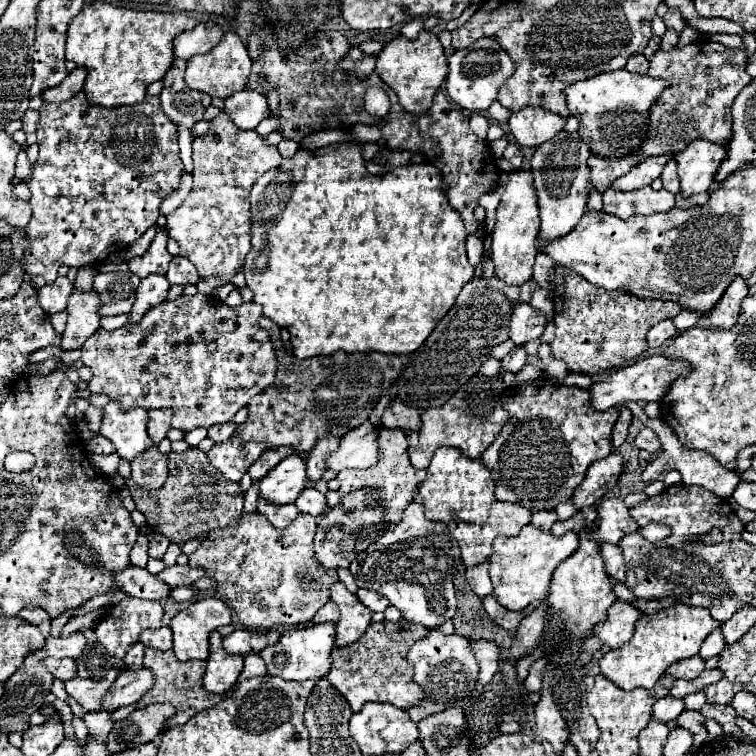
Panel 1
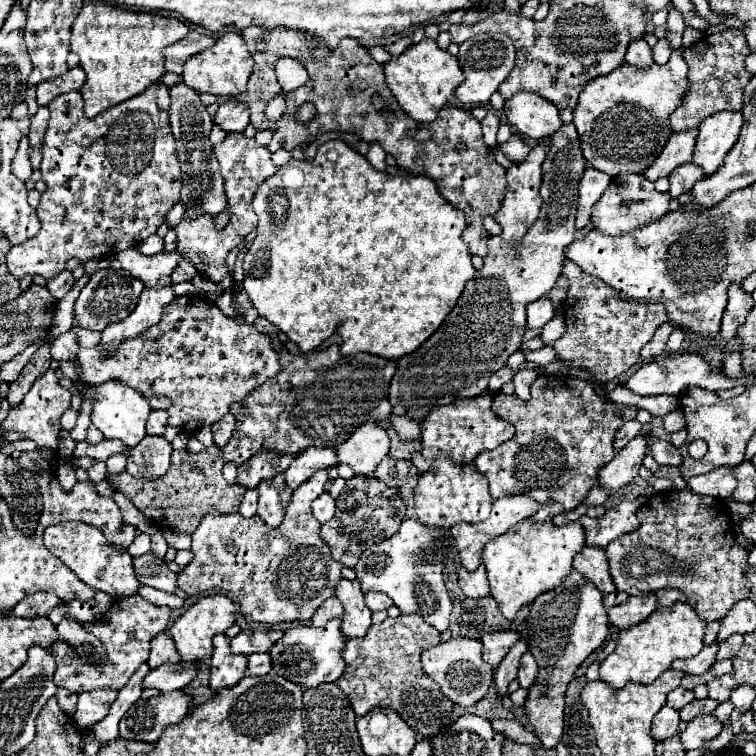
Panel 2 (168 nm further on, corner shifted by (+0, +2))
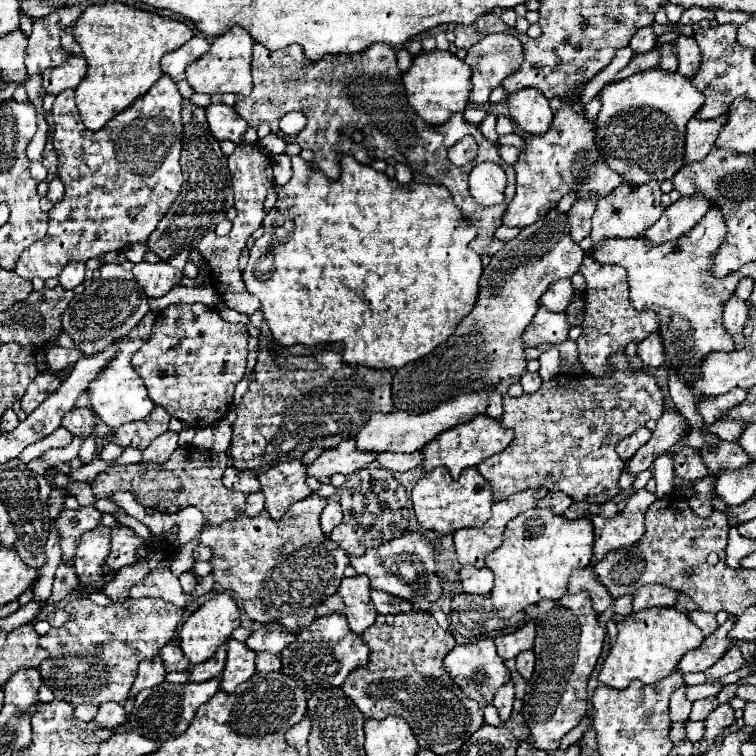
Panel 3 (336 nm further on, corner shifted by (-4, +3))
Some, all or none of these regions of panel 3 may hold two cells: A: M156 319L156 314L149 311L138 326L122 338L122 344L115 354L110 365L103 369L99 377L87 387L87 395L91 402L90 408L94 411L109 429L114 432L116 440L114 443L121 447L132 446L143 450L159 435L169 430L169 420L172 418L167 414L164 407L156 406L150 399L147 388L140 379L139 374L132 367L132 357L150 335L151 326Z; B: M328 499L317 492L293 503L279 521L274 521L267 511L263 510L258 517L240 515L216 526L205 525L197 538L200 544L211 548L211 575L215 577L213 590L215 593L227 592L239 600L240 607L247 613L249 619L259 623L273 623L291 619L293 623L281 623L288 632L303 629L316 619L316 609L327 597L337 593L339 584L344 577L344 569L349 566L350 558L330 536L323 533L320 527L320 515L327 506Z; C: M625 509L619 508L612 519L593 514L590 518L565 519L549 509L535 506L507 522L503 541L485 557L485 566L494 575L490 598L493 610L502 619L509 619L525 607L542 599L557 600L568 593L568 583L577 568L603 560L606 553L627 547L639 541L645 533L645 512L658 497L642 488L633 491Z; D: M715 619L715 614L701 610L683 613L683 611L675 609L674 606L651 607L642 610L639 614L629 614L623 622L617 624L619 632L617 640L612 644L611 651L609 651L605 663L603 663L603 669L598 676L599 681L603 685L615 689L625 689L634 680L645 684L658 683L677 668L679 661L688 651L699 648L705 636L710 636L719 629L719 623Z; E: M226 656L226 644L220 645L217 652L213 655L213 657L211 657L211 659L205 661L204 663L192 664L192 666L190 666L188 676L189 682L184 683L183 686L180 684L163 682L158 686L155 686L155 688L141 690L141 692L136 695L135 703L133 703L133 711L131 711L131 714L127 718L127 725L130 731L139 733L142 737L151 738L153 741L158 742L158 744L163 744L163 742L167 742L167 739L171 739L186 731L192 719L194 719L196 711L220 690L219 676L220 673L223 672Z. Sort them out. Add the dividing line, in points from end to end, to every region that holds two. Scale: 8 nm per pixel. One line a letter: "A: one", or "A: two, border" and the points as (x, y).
A: two, border (155, 405), (144, 418), (126, 422), (113, 431)
B: one
C: two, border (590, 518), (593, 530), (593, 562)
D: two, border (687, 612), (688, 618), (704, 636)
E: two, border (218, 677), (206, 681), (189, 682)

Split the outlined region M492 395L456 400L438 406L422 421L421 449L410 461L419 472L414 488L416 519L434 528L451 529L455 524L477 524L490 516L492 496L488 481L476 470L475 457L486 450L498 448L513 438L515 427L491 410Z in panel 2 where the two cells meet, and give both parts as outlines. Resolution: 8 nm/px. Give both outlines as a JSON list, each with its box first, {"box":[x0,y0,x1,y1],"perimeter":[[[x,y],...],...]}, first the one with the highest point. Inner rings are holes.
[{"box":[410,395,515,472],"perimeter":[[[492,395],[456,400],[451,404],[438,406],[422,421],[421,449],[414,452],[410,461],[419,472],[431,469],[432,462],[441,455],[452,457],[455,464],[474,463],[475,457],[486,450],[498,448],[513,438],[515,427],[491,410]]]},{"box":[414,455,492,529],"perimeter":[[[441,455],[432,462],[431,469],[418,476],[414,488],[416,519],[434,528],[451,529],[455,524],[477,524],[490,516],[492,496],[488,481],[476,470],[474,463],[455,464],[452,457]]]}]

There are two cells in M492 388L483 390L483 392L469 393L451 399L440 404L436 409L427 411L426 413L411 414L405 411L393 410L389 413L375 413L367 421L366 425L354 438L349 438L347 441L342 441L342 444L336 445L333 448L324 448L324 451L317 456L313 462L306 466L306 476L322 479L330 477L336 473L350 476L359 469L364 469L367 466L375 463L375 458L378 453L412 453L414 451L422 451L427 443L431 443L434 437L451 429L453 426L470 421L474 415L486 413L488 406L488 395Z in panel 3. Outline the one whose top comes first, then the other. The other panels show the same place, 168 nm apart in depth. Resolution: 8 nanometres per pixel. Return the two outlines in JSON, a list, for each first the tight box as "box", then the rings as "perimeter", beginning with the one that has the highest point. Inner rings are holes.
[{"box":[354,388,492,453],"perimeter":[[[492,388],[483,390],[483,392],[469,393],[451,399],[440,404],[436,409],[427,411],[426,413],[411,414],[405,411],[393,410],[389,413],[375,413],[367,421],[366,425],[354,437],[356,439],[357,448],[360,451],[381,453],[412,453],[414,451],[422,451],[427,443],[431,443],[434,437],[451,429],[453,426],[470,421],[474,415],[486,413],[488,406],[488,395]]]},{"box":[306,438,377,479],"perimeter":[[[349,438],[333,448],[324,448],[324,451],[306,466],[306,476],[315,479],[331,478],[336,473],[350,476],[359,469],[373,465],[377,456],[373,452],[360,451],[356,439]]]}]

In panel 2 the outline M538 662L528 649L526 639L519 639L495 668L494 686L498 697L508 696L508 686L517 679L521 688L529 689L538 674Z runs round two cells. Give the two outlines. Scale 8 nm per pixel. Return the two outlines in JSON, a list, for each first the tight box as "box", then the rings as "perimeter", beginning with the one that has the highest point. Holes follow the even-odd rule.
[{"box":[493,639,528,697],"perimeter":[[[519,639],[511,647],[511,650],[509,650],[507,656],[503,658],[499,666],[495,668],[493,684],[497,689],[498,697],[508,696],[510,694],[508,686],[516,680],[521,658],[523,657],[523,653],[528,650],[526,639]]]},{"box":[516,650,538,689],"perimeter":[[[529,650],[523,653],[516,678],[520,687],[529,689],[537,677],[538,670],[538,662],[535,661],[533,654]]]}]

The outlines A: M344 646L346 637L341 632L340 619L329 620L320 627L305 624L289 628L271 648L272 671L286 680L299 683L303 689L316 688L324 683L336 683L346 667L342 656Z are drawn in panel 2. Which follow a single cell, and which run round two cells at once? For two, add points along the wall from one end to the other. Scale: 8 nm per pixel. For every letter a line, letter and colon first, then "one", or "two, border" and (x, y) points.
A: one

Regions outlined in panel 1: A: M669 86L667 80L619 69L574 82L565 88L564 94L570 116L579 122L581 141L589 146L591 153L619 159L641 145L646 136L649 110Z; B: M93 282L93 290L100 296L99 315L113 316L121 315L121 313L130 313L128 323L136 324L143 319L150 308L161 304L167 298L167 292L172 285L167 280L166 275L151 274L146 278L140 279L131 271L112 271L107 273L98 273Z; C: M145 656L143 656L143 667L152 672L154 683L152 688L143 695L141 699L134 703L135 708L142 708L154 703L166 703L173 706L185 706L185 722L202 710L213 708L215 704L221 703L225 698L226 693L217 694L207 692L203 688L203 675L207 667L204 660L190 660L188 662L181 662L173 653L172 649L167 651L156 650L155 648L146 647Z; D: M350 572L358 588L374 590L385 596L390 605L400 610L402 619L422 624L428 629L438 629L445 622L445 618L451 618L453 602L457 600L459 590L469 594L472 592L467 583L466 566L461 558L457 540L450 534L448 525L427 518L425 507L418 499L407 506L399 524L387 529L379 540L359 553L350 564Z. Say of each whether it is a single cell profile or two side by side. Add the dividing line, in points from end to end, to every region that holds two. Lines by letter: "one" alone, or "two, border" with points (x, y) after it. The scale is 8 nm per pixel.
A: one
B: two, border (141, 279), (136, 287), (130, 312)
C: one
D: one

